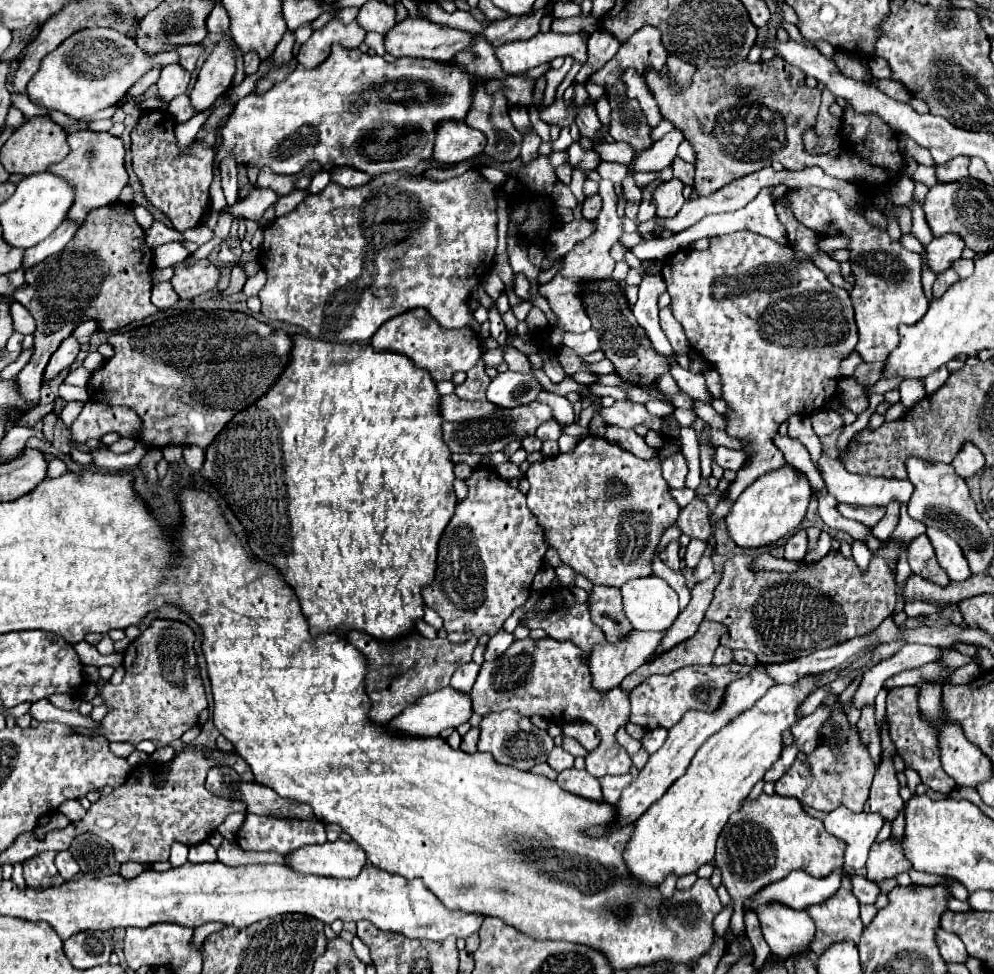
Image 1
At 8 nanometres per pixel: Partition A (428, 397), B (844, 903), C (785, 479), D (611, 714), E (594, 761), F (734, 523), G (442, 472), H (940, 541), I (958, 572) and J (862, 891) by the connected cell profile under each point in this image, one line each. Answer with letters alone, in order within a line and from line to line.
A G
B
C F
D E
H I
J

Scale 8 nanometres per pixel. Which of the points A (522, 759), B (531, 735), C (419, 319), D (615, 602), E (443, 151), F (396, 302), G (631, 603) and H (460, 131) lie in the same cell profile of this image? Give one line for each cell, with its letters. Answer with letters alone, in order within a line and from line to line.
A B
C
D
E H
F
G

